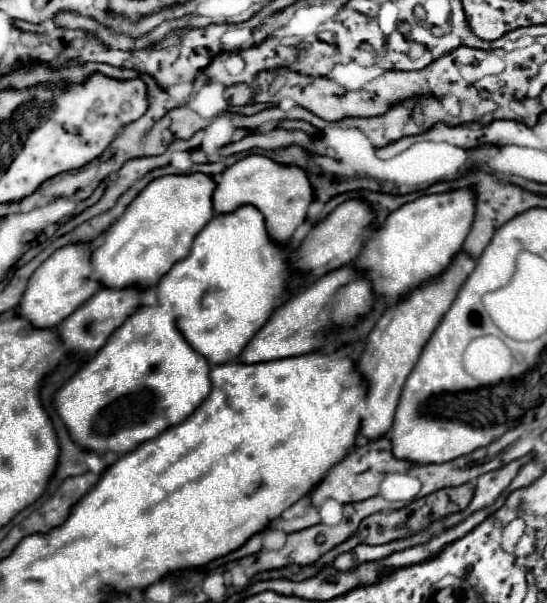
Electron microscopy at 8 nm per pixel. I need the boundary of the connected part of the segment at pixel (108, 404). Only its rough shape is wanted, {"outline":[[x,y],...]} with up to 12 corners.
{"outline":[[140,307],[54,395],[70,439],[128,453],[210,393],[174,313]]}

